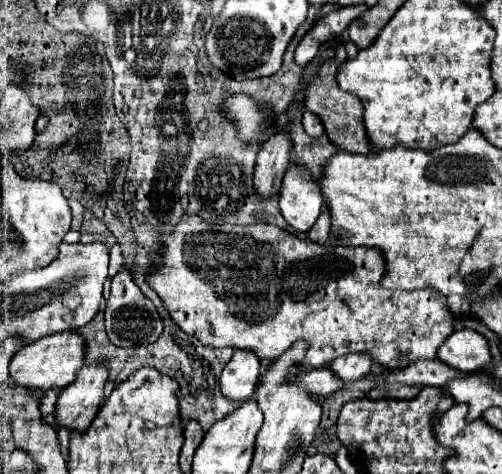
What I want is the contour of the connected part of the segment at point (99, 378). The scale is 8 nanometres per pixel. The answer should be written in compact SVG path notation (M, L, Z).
M107 361L85 365L77 371L75 383L61 391L55 413L57 425L65 425L69 429L85 431L95 419L103 399L105 399L105 383L109 379Z

